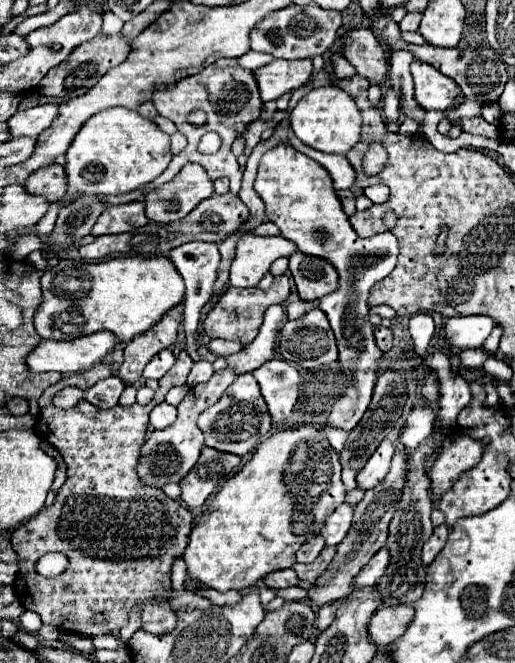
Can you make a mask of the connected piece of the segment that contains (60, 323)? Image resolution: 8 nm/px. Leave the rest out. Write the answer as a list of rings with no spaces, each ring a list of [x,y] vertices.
[[[115,257],[115,259],[109,259],[109,261],[103,261],[103,263],[79,263],[79,261],[59,261],[55,267],[49,267],[43,277],[41,277],[41,289],[43,289],[43,305],[39,305],[37,313],[35,313],[35,329],[39,331],[39,335],[43,339],[77,339],[77,337],[83,337],[83,335],[91,335],[91,333],[97,333],[97,331],[111,331],[115,333],[115,337],[119,339],[119,343],[127,343],[131,341],[133,337],[149,331],[153,325],[157,325],[161,321],[161,317],[171,311],[173,307],[177,307],[179,303],[183,303],[185,299],[185,285],[183,285],[183,277],[179,275],[179,271],[175,269],[173,261],[167,259],[167,257]]]

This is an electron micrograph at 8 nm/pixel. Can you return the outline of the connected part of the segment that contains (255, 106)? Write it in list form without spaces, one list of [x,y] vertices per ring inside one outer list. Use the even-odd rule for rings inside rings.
[[[217,59],[215,63],[211,63],[209,67],[205,67],[197,75],[179,79],[179,81],[175,81],[171,85],[157,85],[157,89],[153,91],[153,105],[159,111],[159,115],[169,117],[177,125],[177,129],[187,137],[189,145],[187,145],[187,149],[183,153],[179,153],[179,155],[173,157],[173,161],[169,163],[169,167],[167,167],[165,173],[161,173],[155,181],[151,181],[147,185],[147,191],[143,191],[143,195],[139,199],[145,199],[145,195],[151,189],[161,187],[163,183],[171,181],[179,173],[179,169],[185,163],[191,163],[191,161],[203,165],[207,169],[207,173],[209,173],[211,179],[229,177],[229,181],[231,181],[231,193],[239,193],[239,187],[241,187],[241,169],[239,169],[237,157],[231,153],[231,143],[239,137],[241,131],[247,129],[247,125],[251,121],[259,119],[259,113],[261,113],[261,107],[263,107],[263,101],[259,97],[257,79],[255,79],[253,71],[243,69],[237,59]],[[193,109],[203,109],[205,111],[205,115],[207,115],[207,123],[205,125],[197,127],[197,125],[191,125],[187,121],[187,115]],[[207,131],[217,131],[219,137],[221,137],[221,141],[223,141],[221,149],[215,155],[201,155],[197,151],[197,143],[199,143],[199,139]]]

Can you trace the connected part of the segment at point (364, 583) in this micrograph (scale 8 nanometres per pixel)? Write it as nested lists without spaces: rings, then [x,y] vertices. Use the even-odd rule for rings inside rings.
[[[383,547],[379,553],[375,553],[375,557],[359,571],[355,583],[353,583],[353,591],[359,591],[359,589],[365,589],[365,587],[371,587],[375,585],[375,581],[385,573],[387,569],[387,549]]]

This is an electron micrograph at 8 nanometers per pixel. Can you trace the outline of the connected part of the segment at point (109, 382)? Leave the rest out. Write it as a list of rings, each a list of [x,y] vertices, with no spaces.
[[[113,375],[113,377],[107,377],[107,379],[95,383],[85,393],[85,399],[99,409],[111,409],[119,403],[119,397],[121,397],[123,389],[125,389],[125,383],[119,381],[119,377]]]

